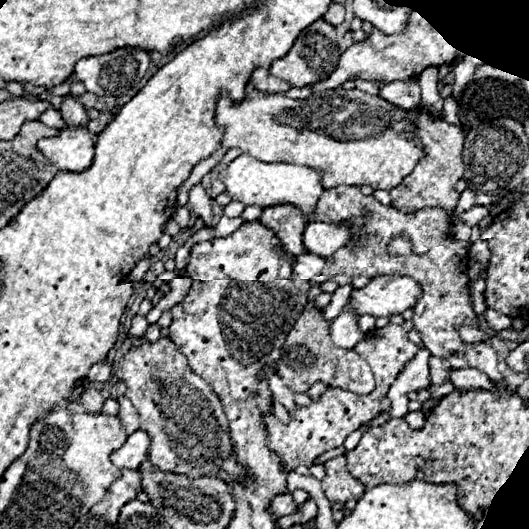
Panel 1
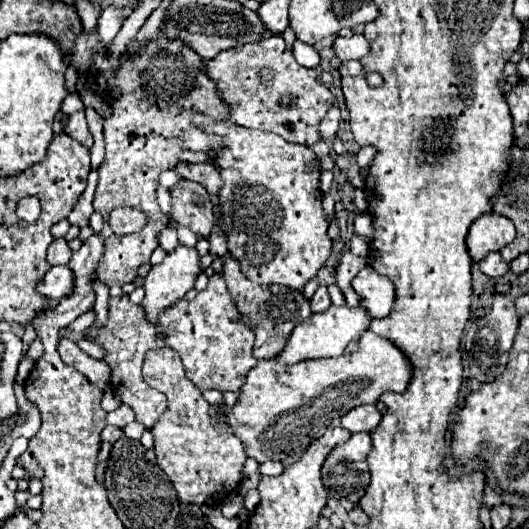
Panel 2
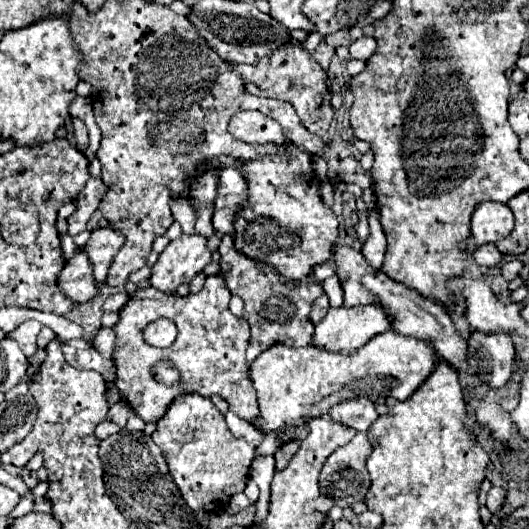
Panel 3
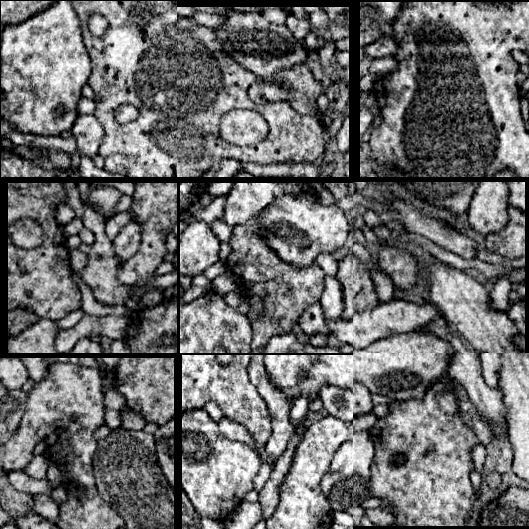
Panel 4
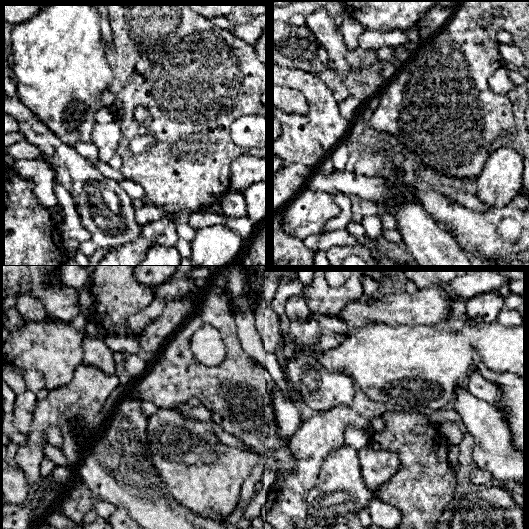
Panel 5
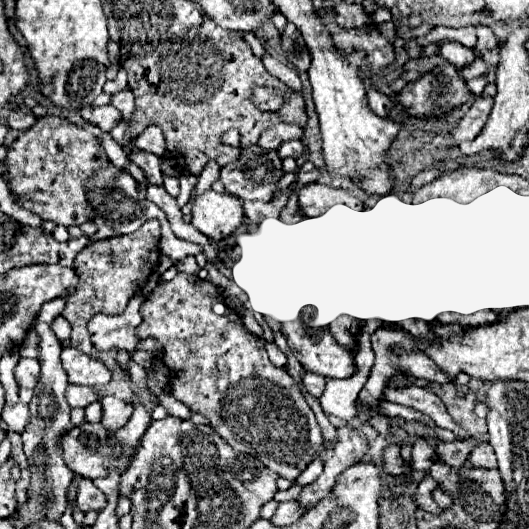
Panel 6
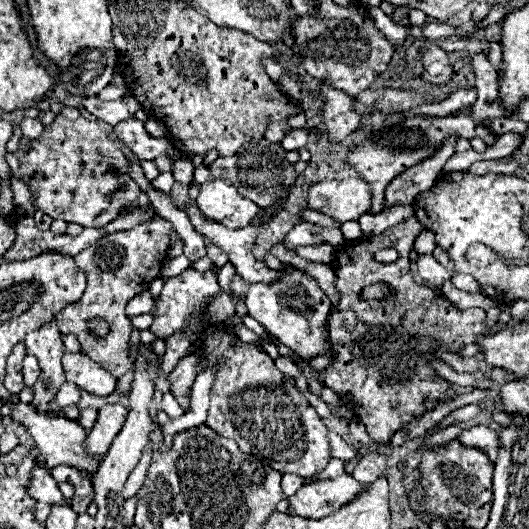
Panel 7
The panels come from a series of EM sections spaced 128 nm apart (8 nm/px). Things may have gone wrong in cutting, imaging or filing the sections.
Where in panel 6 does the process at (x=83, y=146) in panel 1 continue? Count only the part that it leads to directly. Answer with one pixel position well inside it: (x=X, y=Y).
(x=516, y=108)

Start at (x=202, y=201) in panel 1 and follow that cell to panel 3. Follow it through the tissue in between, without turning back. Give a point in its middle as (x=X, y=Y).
(x=414, y=316)

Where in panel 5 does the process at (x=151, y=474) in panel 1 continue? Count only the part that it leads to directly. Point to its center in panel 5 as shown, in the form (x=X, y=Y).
(x=289, y=46)

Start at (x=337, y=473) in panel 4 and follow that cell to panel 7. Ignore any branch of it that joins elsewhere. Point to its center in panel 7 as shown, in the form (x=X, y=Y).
(x=364, y=524)

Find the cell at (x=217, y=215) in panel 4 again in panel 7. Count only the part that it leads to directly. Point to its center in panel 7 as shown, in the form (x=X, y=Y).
(x=259, y=172)

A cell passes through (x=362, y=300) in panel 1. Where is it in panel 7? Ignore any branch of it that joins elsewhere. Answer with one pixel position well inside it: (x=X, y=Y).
(x=218, y=201)

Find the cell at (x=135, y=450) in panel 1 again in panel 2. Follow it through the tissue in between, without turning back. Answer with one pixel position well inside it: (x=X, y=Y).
(x=274, y=14)

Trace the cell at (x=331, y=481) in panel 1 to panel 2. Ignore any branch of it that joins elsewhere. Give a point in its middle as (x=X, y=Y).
(x=76, y=127)

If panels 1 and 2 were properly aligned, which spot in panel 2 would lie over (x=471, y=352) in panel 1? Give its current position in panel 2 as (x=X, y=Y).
(x=52, y=311)

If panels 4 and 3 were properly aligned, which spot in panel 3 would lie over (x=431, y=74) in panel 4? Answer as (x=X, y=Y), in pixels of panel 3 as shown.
(x=424, y=72)

